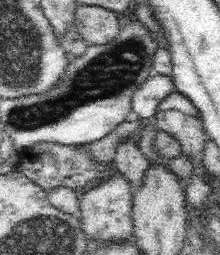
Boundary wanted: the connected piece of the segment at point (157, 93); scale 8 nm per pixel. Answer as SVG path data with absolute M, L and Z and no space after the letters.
M154 75L147 78L133 95L132 110L143 121L153 119L158 104L175 92L172 77L166 75Z

